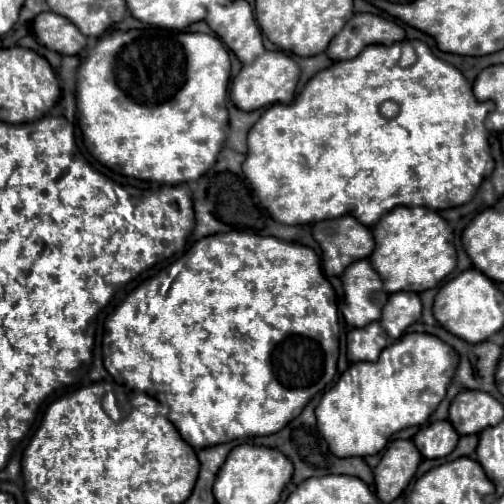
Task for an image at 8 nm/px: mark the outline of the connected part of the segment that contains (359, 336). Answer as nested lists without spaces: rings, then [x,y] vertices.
[[[374,321],[366,327],[352,329],[347,335],[347,357],[352,362],[374,362],[380,351],[388,345],[386,331],[382,331],[380,323]]]

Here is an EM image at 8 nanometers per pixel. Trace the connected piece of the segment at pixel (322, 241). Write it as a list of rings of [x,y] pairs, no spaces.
[[[352,215],[318,221],[312,227],[312,233],[324,251],[322,265],[328,277],[338,277],[352,261],[366,259],[374,249],[372,231]]]

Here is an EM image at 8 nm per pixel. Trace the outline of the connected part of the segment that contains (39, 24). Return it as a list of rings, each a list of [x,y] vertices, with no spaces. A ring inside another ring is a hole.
[[[46,11],[34,19],[34,35],[38,41],[62,55],[78,55],[86,47],[86,37],[66,17]]]

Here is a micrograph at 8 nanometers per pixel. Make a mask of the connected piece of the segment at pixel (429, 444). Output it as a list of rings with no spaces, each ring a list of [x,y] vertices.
[[[434,421],[414,435],[414,445],[426,459],[446,457],[458,443],[458,433],[450,421]]]

